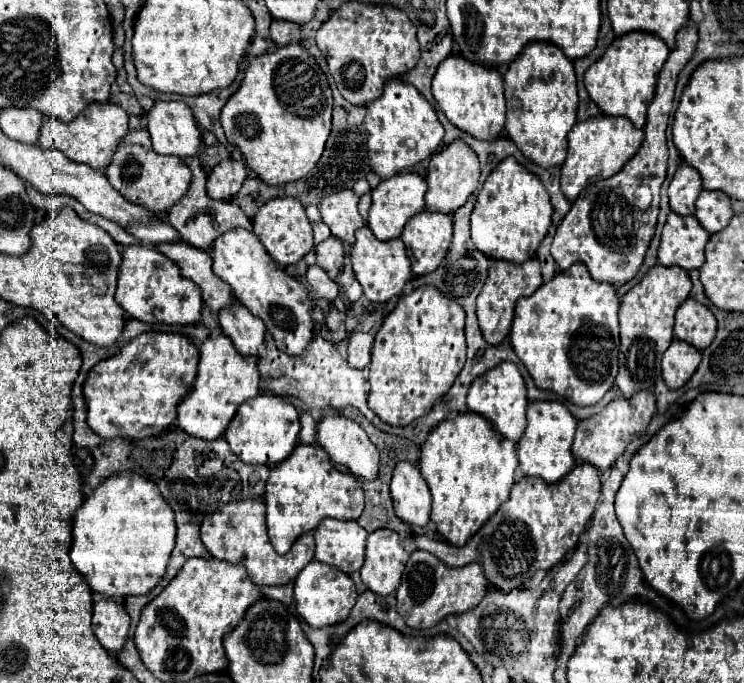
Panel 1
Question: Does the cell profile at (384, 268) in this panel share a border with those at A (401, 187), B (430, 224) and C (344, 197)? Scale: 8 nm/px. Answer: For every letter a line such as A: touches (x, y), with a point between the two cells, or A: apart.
A: touches (377, 237)
B: touches (408, 255)
C: touches (355, 232)

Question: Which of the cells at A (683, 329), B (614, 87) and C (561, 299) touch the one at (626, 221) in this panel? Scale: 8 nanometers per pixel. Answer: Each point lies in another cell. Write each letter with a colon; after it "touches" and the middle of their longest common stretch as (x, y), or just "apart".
A: apart
B: touches (655, 88)
C: touches (589, 273)

